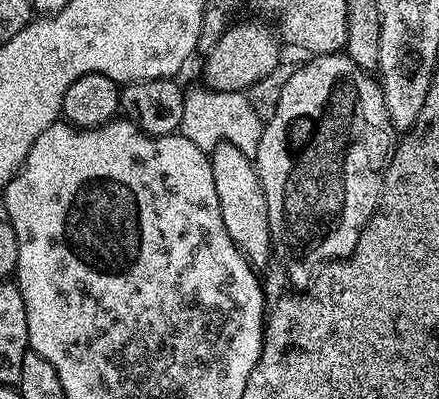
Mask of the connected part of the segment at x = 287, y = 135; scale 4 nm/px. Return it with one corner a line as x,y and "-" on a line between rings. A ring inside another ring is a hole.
346,53
317,55
308,60
284,81
275,112
263,124
260,145
253,158
269,209
271,249
295,289
310,288
320,268
353,253
363,226
379,208
383,174
397,143
383,88
370,70
358,67

